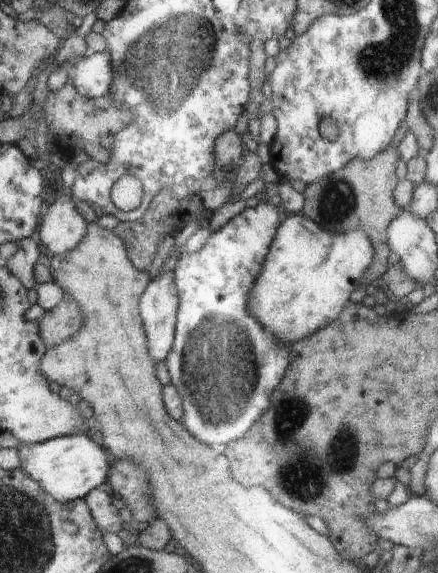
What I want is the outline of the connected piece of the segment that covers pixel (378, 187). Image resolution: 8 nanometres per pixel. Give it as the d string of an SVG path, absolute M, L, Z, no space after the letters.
M390 145L372 159L352 158L341 170L309 183L302 194L302 212L325 230L344 233L361 229L367 234L374 248L374 259L362 279L365 285L380 278L390 266L387 258L391 250L386 230L400 213L399 206L393 199L393 190L400 184L395 174L399 158L398 148Z

